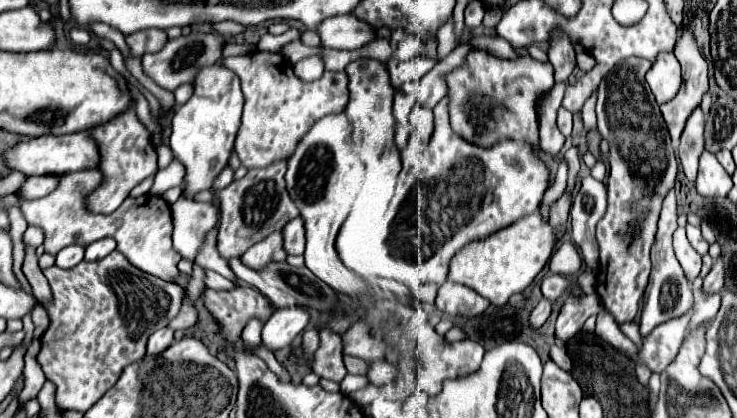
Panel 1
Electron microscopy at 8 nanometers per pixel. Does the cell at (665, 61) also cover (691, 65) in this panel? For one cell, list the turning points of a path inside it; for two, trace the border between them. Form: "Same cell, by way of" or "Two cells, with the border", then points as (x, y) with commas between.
Two cells, with the border (659, 105), (672, 100), (680, 91), (683, 82), (681, 64), (678, 62), (673, 51)

